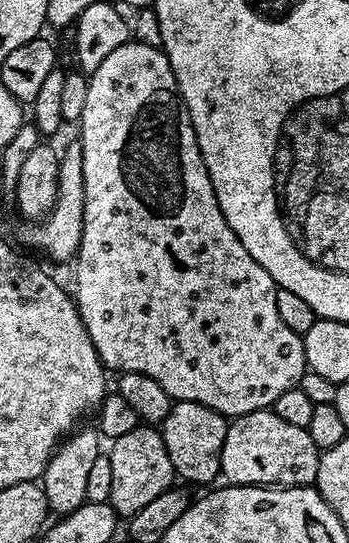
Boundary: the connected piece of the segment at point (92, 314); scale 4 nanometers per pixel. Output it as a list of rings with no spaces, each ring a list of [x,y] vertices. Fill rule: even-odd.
[[[136,41],[119,45],[119,49],[111,52],[101,62],[99,69],[95,69],[95,73],[88,76],[88,81],[87,102],[83,108],[83,117],[79,121],[85,204],[81,244],[75,256],[75,264],[77,263],[75,302],[101,364],[110,372],[143,373],[159,381],[159,385],[163,385],[170,399],[183,403],[198,403],[226,417],[272,408],[273,403],[279,401],[281,394],[287,393],[287,389],[298,386],[304,377],[307,370],[305,344],[302,336],[291,333],[291,329],[287,329],[287,325],[283,325],[283,320],[279,318],[279,308],[275,305],[275,297],[279,290],[277,284],[269,276],[267,269],[263,269],[263,265],[259,265],[259,261],[255,261],[255,257],[251,257],[251,253],[243,249],[239,237],[235,237],[231,225],[227,225],[219,209],[219,201],[215,197],[207,165],[201,156],[189,111],[185,107],[185,102],[181,100],[175,73],[164,50],[157,45],[152,47],[149,43],[136,43]]]

